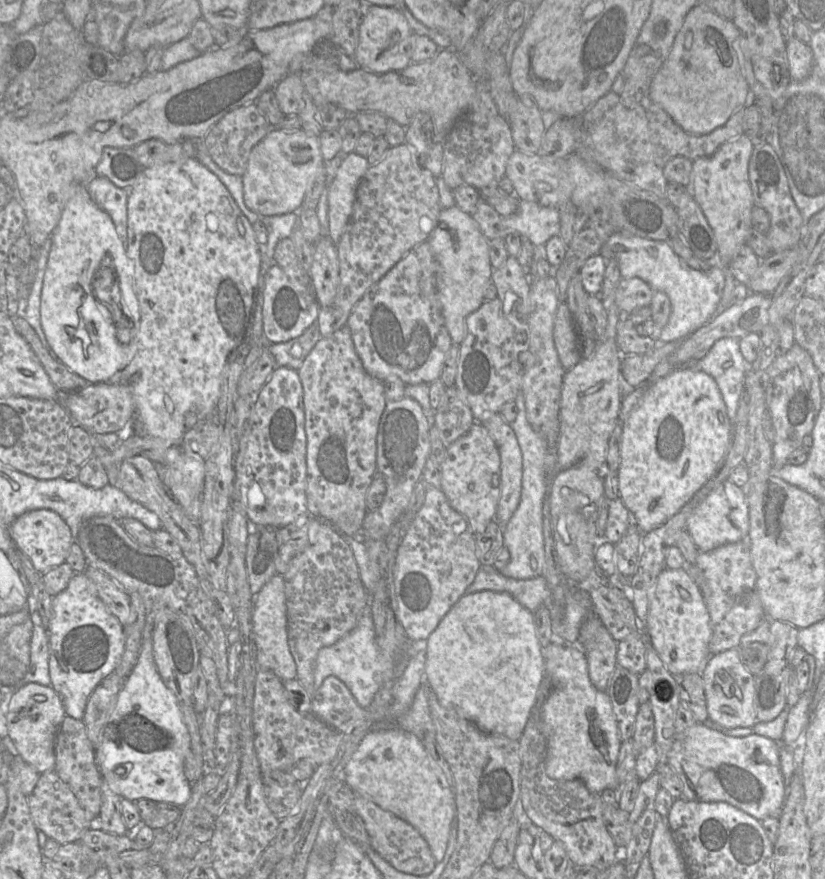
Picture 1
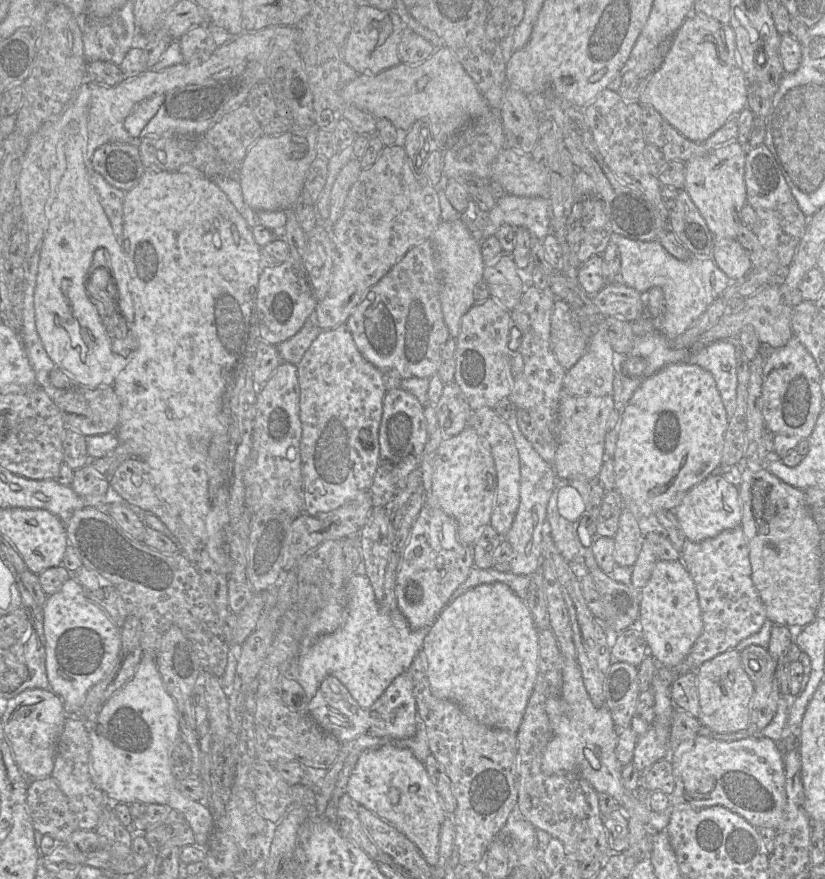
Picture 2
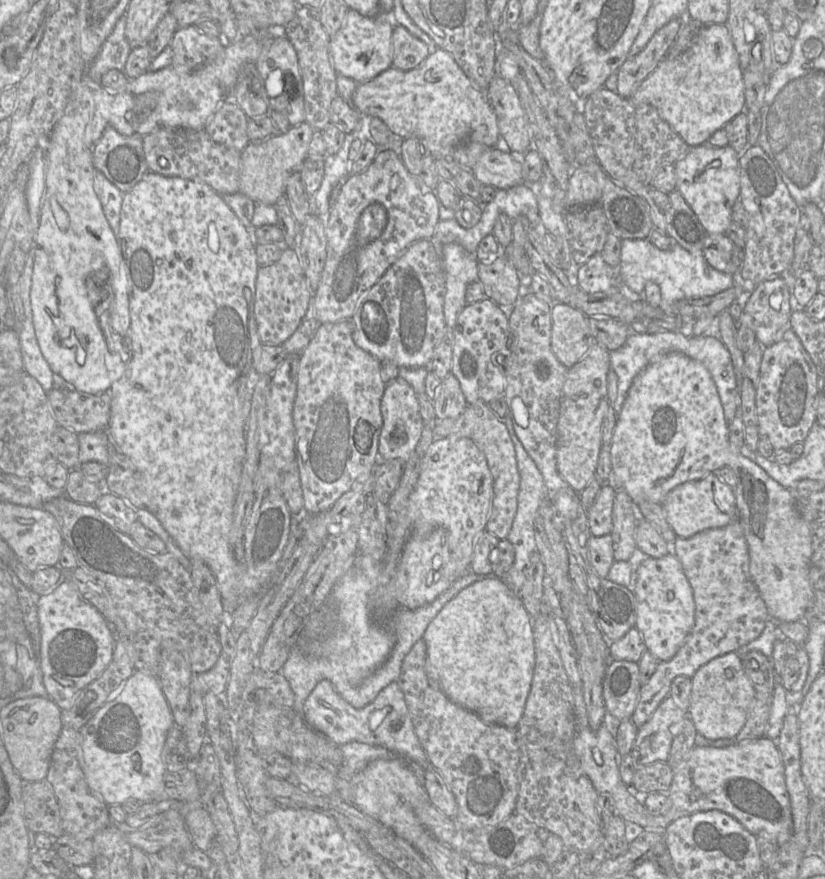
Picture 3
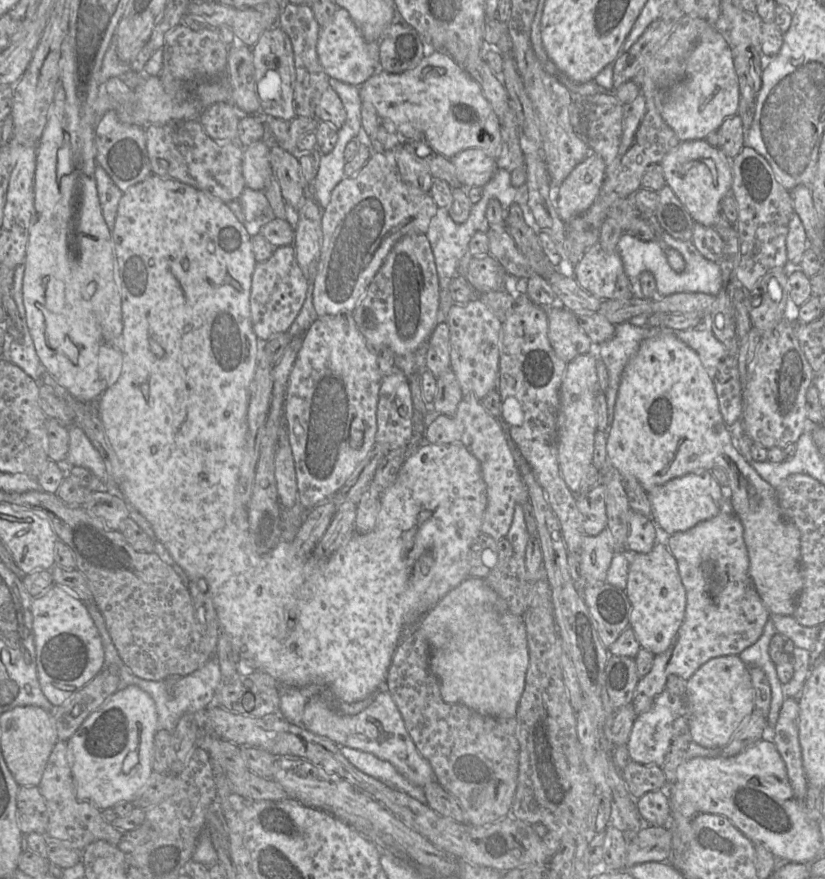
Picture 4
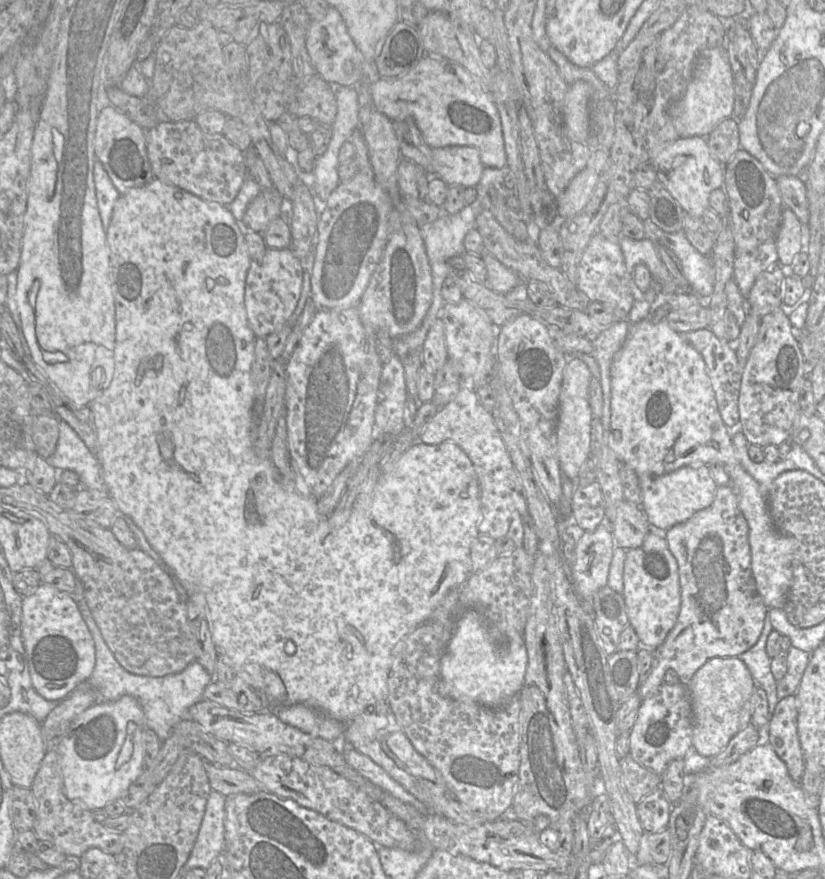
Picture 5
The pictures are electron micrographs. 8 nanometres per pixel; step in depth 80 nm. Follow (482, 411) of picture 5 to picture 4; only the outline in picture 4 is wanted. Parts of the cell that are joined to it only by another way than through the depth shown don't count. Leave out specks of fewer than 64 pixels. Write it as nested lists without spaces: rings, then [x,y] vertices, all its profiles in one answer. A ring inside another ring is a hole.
[[[465,395],[453,415],[437,414],[425,429],[424,441],[430,444],[461,442],[479,461],[487,497],[481,525],[482,533],[496,541],[506,537],[512,524],[515,505],[521,504],[529,535],[533,538],[538,537],[537,522],[527,487],[518,471],[504,432],[498,420],[484,409],[479,399],[473,395]]]

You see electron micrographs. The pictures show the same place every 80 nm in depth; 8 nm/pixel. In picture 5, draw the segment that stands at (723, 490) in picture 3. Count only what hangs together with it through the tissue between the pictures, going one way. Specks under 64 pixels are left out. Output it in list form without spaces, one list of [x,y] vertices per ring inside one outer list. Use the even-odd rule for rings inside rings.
[[[705,464],[687,465],[661,476],[639,477],[642,505],[648,522],[664,530],[685,522],[714,501],[717,484]]]

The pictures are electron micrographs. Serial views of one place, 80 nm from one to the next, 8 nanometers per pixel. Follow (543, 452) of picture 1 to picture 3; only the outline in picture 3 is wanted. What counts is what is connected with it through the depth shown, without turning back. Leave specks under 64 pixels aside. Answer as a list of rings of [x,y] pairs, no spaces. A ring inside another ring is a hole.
[[[510,412],[510,416],[506,418],[500,418],[506,424],[511,440],[513,441],[515,452],[516,452],[516,460],[518,466],[518,472],[520,475],[520,490],[518,494],[518,506],[517,511],[512,523],[511,530],[507,535],[507,540],[512,544],[515,556],[513,567],[518,570],[524,570],[527,564],[530,561],[530,556],[533,552],[537,551],[535,536],[534,536],[534,524],[535,519],[539,515],[539,508],[544,500],[547,499],[547,488],[544,483],[544,479],[539,469],[537,468],[535,462],[528,455],[523,445],[517,438],[512,420],[512,412]]]

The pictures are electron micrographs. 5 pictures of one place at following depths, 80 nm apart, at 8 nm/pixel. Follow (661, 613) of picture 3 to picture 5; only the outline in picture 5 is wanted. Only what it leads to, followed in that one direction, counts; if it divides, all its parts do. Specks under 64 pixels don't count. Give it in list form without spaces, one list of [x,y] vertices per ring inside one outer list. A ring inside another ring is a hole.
[[[649,532],[640,547],[626,550],[623,584],[629,625],[635,630],[641,646],[656,649],[674,627],[681,605],[678,563],[666,539]]]

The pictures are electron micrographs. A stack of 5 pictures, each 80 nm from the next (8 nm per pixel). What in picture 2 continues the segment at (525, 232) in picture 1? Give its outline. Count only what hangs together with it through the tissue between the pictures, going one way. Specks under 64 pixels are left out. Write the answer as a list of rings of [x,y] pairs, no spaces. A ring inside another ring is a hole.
[[[506,192],[489,210],[487,224],[475,238],[481,242],[495,235],[501,226],[508,224],[526,227],[531,236],[544,240],[548,234],[553,233],[551,210],[552,206],[547,198],[515,196]]]

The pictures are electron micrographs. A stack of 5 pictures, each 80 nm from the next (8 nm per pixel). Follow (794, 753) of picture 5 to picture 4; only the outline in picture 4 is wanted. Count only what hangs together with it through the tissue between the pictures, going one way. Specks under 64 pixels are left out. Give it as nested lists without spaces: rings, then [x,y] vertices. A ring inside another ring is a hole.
[[[786,697],[774,726],[773,743],[783,760],[792,790],[798,800],[806,798],[808,781],[804,772],[798,738],[799,705],[795,697]]]

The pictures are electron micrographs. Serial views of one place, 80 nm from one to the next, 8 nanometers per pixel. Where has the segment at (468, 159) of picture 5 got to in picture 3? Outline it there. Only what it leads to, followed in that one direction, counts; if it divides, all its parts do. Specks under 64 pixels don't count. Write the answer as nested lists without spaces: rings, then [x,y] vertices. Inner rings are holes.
[[[501,136],[495,147],[488,148],[473,165],[471,171],[483,185],[491,185],[498,189],[508,189],[522,183],[522,163],[520,160],[523,154],[511,154],[507,150],[505,142],[501,142]]]

